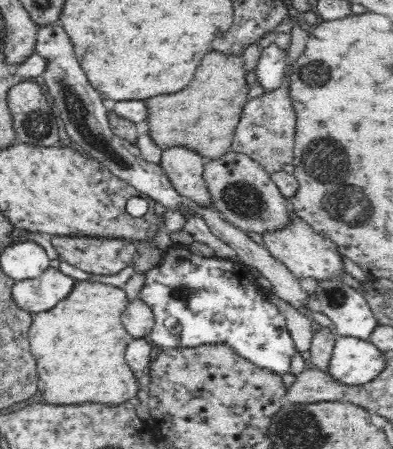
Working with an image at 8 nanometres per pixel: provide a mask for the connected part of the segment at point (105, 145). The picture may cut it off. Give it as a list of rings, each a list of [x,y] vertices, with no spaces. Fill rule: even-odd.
[[[61,22],[38,27],[34,52],[46,60],[41,78],[45,84],[44,88],[47,88],[52,98],[50,101],[55,116],[63,122],[69,138],[77,146],[81,146],[85,156],[98,160],[115,177],[131,184],[139,193],[145,194],[152,201],[165,207],[165,210],[181,209],[184,213],[191,201],[176,192],[160,164],[147,162],[135,144],[117,136],[111,130],[108,111],[103,107],[104,98],[99,96],[99,92],[93,90],[91,84],[87,82],[87,76],[73,54],[73,44],[59,24]]]

